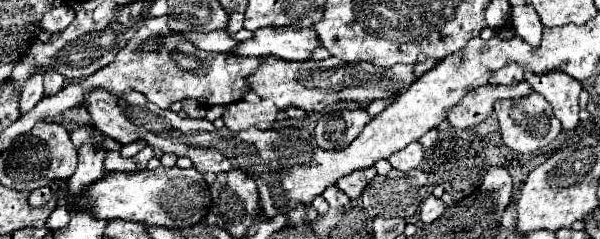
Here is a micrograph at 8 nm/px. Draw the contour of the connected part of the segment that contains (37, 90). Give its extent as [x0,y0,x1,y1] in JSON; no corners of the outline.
[20,67,44,113]

